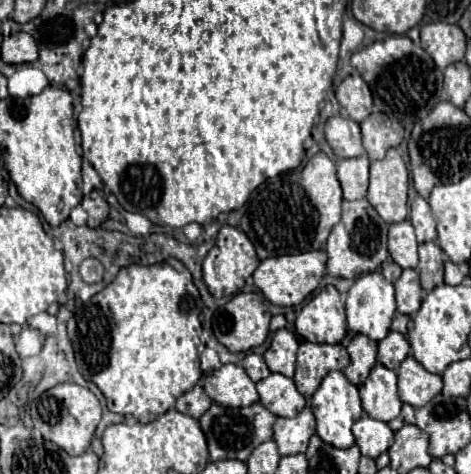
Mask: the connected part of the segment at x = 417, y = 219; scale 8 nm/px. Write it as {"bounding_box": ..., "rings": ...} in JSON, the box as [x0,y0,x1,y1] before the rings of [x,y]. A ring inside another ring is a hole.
{"bounding_box":[410,197,436,243],"rings":[[[416,197],[410,205],[410,223],[416,229],[416,237],[420,243],[434,241],[436,239],[436,221],[430,211],[430,205],[426,199]]]}

